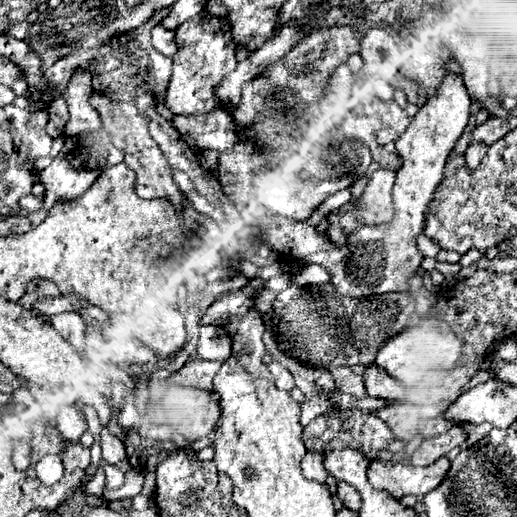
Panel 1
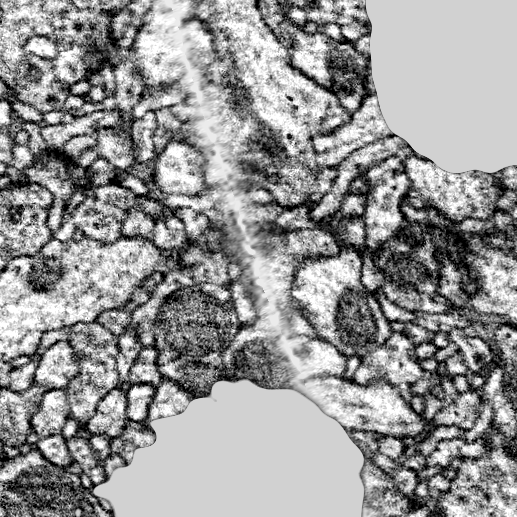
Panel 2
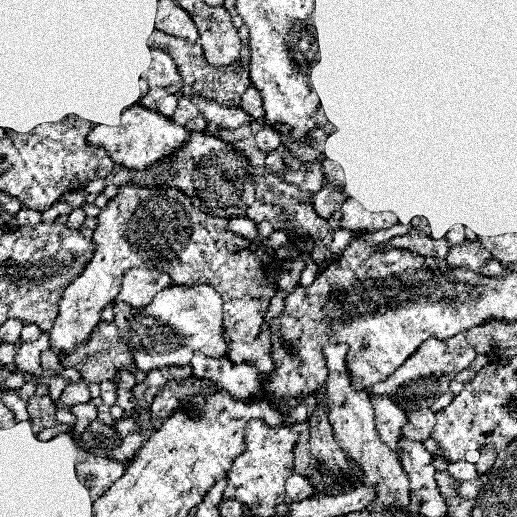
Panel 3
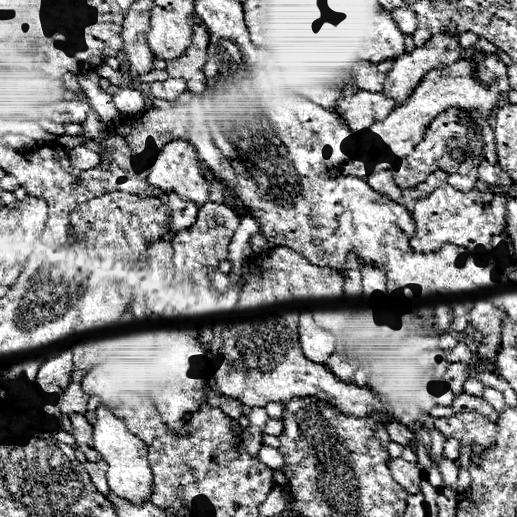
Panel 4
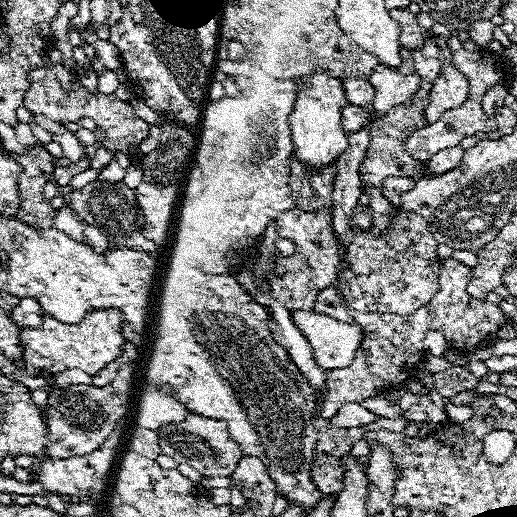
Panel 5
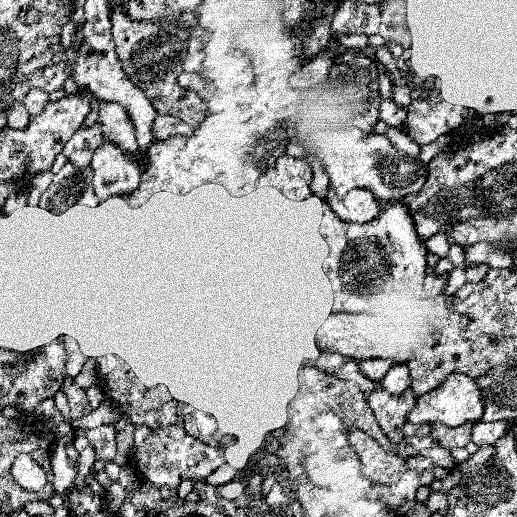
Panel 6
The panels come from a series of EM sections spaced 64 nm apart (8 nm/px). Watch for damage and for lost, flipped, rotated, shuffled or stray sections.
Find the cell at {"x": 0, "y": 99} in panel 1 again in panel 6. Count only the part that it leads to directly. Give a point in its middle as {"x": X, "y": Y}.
{"x": 35, "y": 102}

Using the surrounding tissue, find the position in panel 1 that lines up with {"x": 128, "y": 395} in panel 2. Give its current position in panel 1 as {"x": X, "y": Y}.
{"x": 380, "y": 398}

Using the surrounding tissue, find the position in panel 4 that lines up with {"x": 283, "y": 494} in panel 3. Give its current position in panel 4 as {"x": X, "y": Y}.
{"x": 474, "y": 187}

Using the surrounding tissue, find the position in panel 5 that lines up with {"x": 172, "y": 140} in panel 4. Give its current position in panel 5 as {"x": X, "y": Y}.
{"x": 346, "y": 368}

